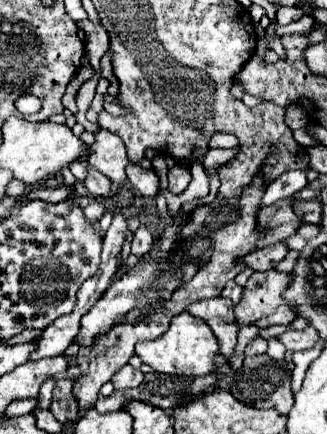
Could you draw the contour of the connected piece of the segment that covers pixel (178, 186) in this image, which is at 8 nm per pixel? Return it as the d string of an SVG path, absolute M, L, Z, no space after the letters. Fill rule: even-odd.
M173 166L168 169L169 172L169 192L171 194L181 194L189 183L191 182L191 174L189 174L189 168L187 166Z

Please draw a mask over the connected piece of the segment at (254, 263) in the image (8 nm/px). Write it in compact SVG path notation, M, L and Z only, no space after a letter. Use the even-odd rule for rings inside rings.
M277 242L277 244L271 244L271 246L267 246L267 248L261 248L261 250L257 250L257 252L251 252L249 256L245 256L243 262L245 262L247 266L251 266L253 270L265 272L265 270L273 270L273 268L287 256L287 252L289 252L287 244Z

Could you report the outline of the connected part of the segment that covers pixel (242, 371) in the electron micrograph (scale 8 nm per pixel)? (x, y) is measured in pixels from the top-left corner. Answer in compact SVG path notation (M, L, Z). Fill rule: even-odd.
M267 354L247 356L243 360L243 366L235 372L231 394L253 408L277 408L281 414L287 414L293 406L293 394L291 394L291 372L287 370L283 360L273 360Z

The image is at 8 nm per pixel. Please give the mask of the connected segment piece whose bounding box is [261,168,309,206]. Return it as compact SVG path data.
M303 168L303 170L291 170L287 174L281 174L277 180L273 180L269 184L269 188L265 190L265 200L261 202L261 206L267 206L267 204L273 204L275 200L281 200L281 198L287 198L287 196L293 196L297 194L299 190L303 190L307 186L307 170L309 168Z

